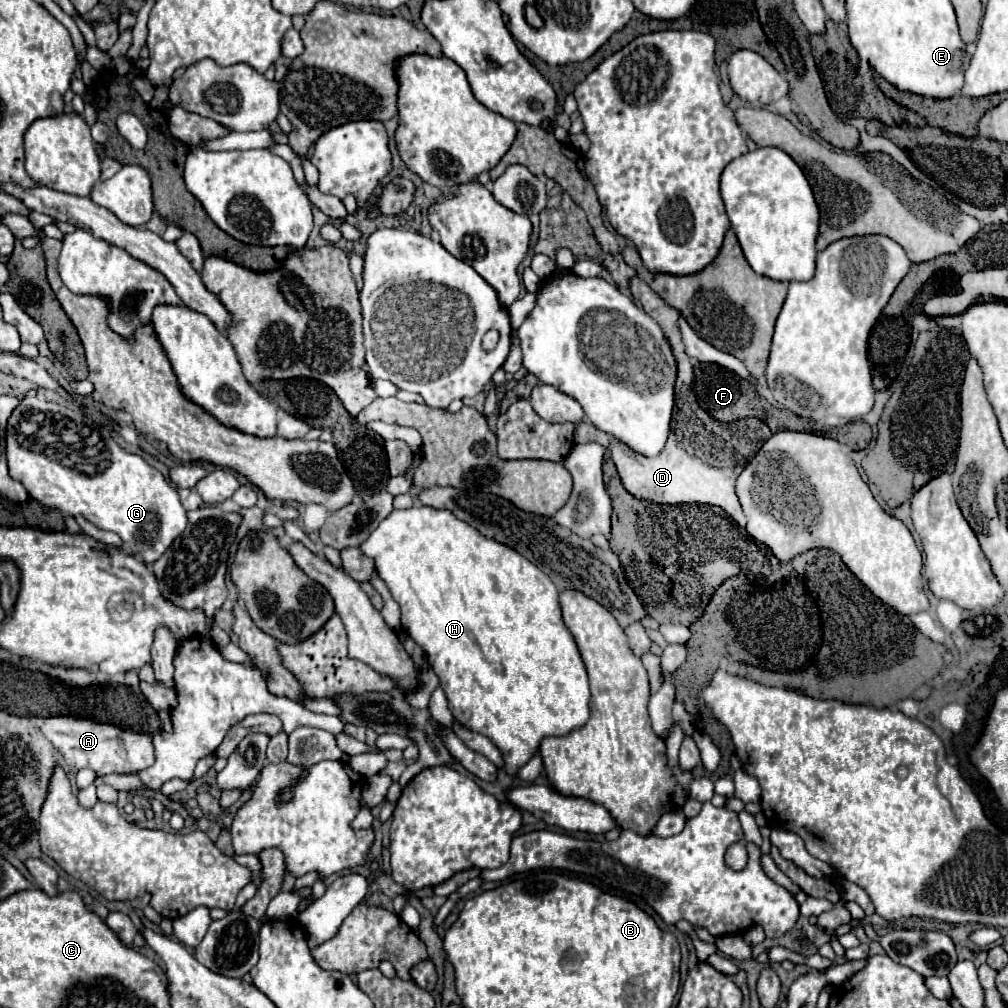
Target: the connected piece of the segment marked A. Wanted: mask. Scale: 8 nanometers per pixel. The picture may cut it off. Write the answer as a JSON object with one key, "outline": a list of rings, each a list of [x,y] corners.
{"outline":[[[58,715],[58,717],[46,717],[40,725],[40,731],[44,737],[52,743],[52,747],[64,757],[64,761],[74,769],[92,769],[98,777],[102,775],[126,775],[126,773],[138,773],[142,769],[148,769],[154,761],[154,745],[152,735],[148,733],[134,733],[128,729],[122,729],[114,723],[102,723],[92,717],[76,717],[76,715]]]}

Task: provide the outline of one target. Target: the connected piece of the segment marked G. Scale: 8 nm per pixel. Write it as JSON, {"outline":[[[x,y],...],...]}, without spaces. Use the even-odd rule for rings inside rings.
{"outline":[[[30,389],[22,397],[18,407],[12,411],[6,429],[6,457],[12,479],[20,481],[28,489],[30,497],[42,505],[66,515],[82,515],[96,527],[118,533],[126,553],[136,555],[144,563],[154,563],[188,525],[186,509],[180,503],[178,491],[140,455],[132,455],[122,449],[106,429],[102,429],[102,439],[110,449],[110,457],[82,457],[82,465],[74,459],[78,457],[74,451],[70,455],[68,451],[66,455],[60,455],[58,435],[60,427],[66,425],[66,419],[62,419],[60,413],[74,423],[88,423],[82,413],[72,411],[62,403],[48,401],[38,389]],[[20,413],[22,417],[18,421]],[[40,429],[44,429],[44,433],[36,433]]]}

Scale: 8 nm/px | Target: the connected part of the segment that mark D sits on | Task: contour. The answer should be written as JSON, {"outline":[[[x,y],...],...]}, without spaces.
{"outline":[[[632,277],[628,281],[628,287],[630,287],[632,297],[638,299],[642,303],[644,311],[662,327],[668,343],[672,345],[672,353],[676,359],[678,375],[676,375],[676,385],[674,385],[674,411],[672,411],[668,441],[660,455],[646,457],[646,455],[632,451],[626,443],[614,439],[612,435],[596,429],[594,425],[590,425],[586,421],[576,423],[574,441],[576,443],[598,441],[606,449],[610,449],[612,461],[620,473],[622,485],[634,497],[654,501],[654,503],[668,503],[668,505],[680,505],[680,503],[716,505],[716,507],[722,507],[726,513],[730,513],[736,519],[736,523],[744,527],[746,519],[744,519],[742,507],[738,503],[738,497],[734,493],[734,481],[740,475],[740,471],[744,469],[744,463],[748,463],[748,459],[752,459],[752,455],[760,449],[760,443],[764,443],[764,439],[768,439],[770,429],[766,427],[764,421],[754,419],[754,417],[738,419],[732,423],[720,423],[714,417],[710,417],[698,405],[698,401],[692,393],[694,373],[692,373],[690,357],[684,351],[682,333],[678,329],[680,311],[670,307],[640,277]]]}

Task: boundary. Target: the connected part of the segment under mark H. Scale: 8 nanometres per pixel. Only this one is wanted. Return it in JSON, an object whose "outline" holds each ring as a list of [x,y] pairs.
{"outline":[[[414,505],[410,509],[394,509],[386,519],[380,521],[380,525],[370,533],[370,537],[360,545],[360,549],[374,559],[378,575],[386,581],[394,601],[400,605],[402,611],[402,627],[406,633],[424,649],[426,659],[434,673],[440,677],[440,687],[444,689],[448,697],[448,707],[456,721],[464,723],[468,729],[486,735],[492,739],[492,743],[502,751],[504,761],[506,761],[506,771],[510,775],[516,775],[516,771],[528,763],[528,759],[536,753],[538,743],[548,737],[548,735],[566,735],[572,729],[582,727],[588,721],[590,709],[590,689],[588,689],[588,675],[584,669],[584,663],[580,659],[578,647],[566,629],[562,615],[560,615],[560,605],[558,605],[558,591],[554,583],[548,579],[544,571],[540,571],[536,565],[532,565],[524,555],[520,555],[516,549],[498,543],[496,539],[484,537],[480,531],[476,531],[472,525],[466,521],[458,519],[450,509],[436,509],[430,505]]]}

